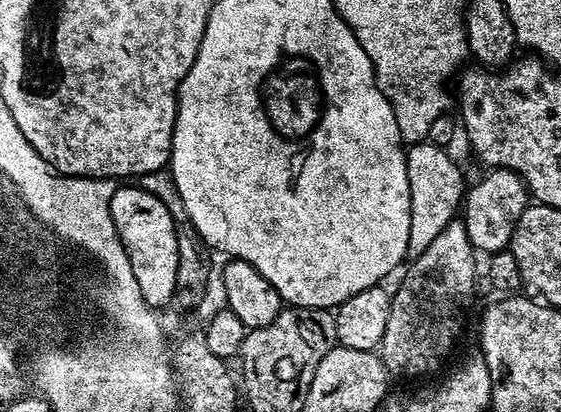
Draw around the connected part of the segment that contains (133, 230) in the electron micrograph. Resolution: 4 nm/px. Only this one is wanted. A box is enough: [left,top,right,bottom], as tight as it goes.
[110,184,178,308]

